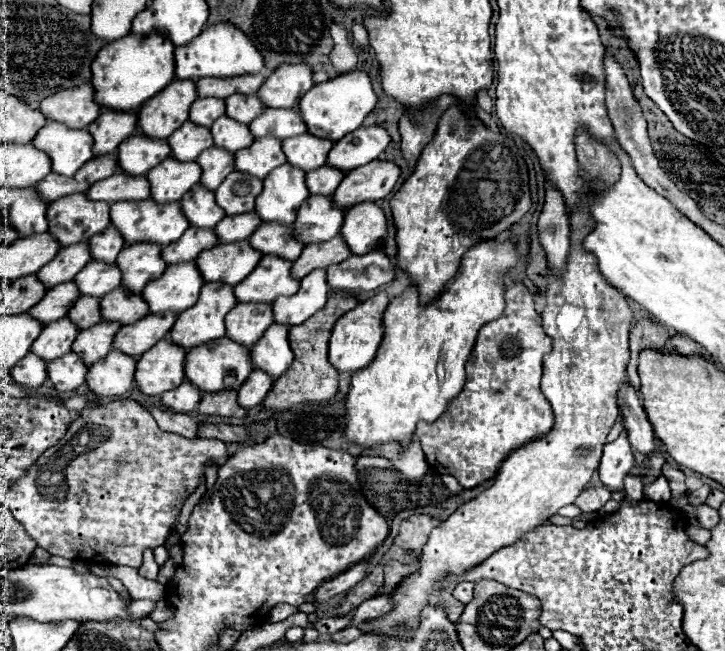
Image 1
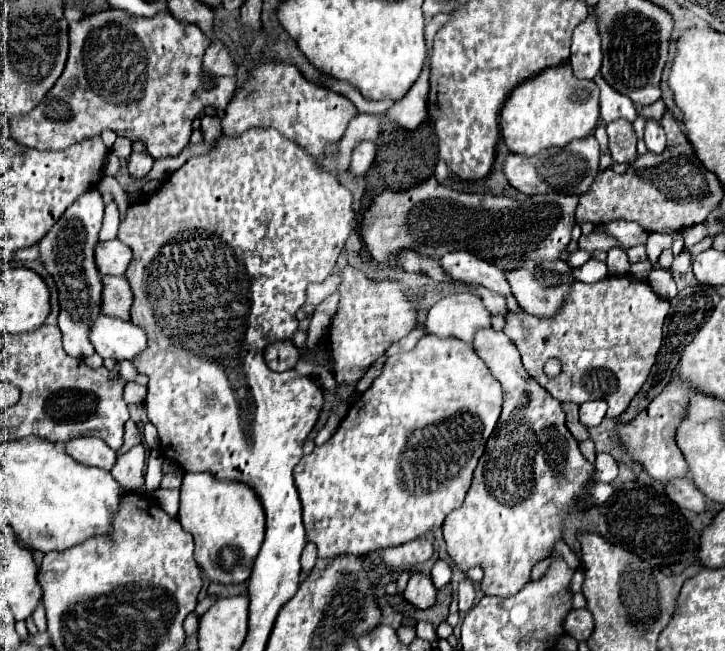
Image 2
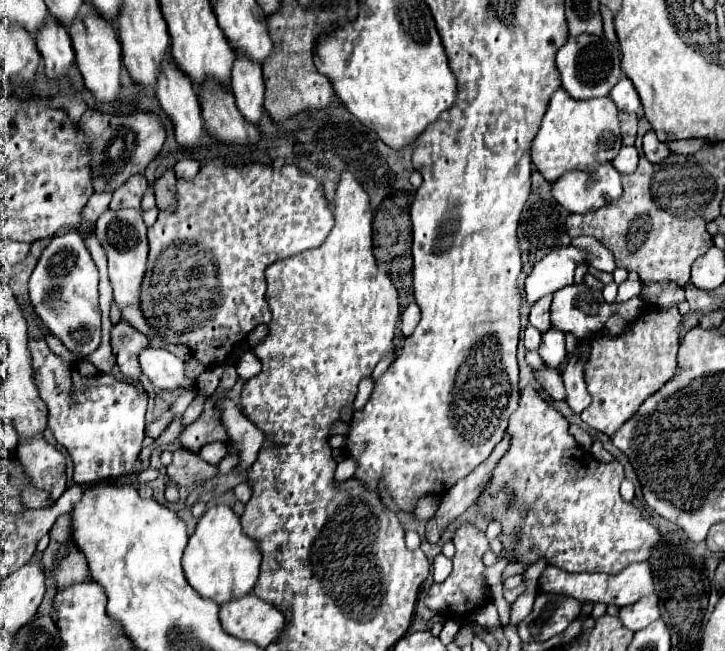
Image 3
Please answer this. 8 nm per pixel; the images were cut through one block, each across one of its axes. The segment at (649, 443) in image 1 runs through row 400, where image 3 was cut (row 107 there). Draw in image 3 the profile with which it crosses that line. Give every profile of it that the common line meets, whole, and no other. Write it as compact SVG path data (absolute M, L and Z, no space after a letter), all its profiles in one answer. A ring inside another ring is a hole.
M620 78L620 82L612 88L610 92L610 98L614 100L614 104L628 112L628 114L634 114L640 110L640 98L638 98L638 92L634 88L634 84L628 80L628 78Z

